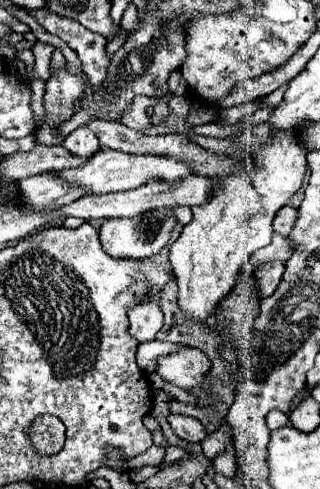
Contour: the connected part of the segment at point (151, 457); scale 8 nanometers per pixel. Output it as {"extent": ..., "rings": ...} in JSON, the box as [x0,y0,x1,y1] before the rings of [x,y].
{"extent":[120,445,165,471],"rings":[[[152,445],[148,451],[144,451],[142,455],[138,455],[136,459],[130,459],[120,471],[130,471],[136,467],[144,467],[144,465],[160,465],[164,461],[165,448],[160,445]]]}

